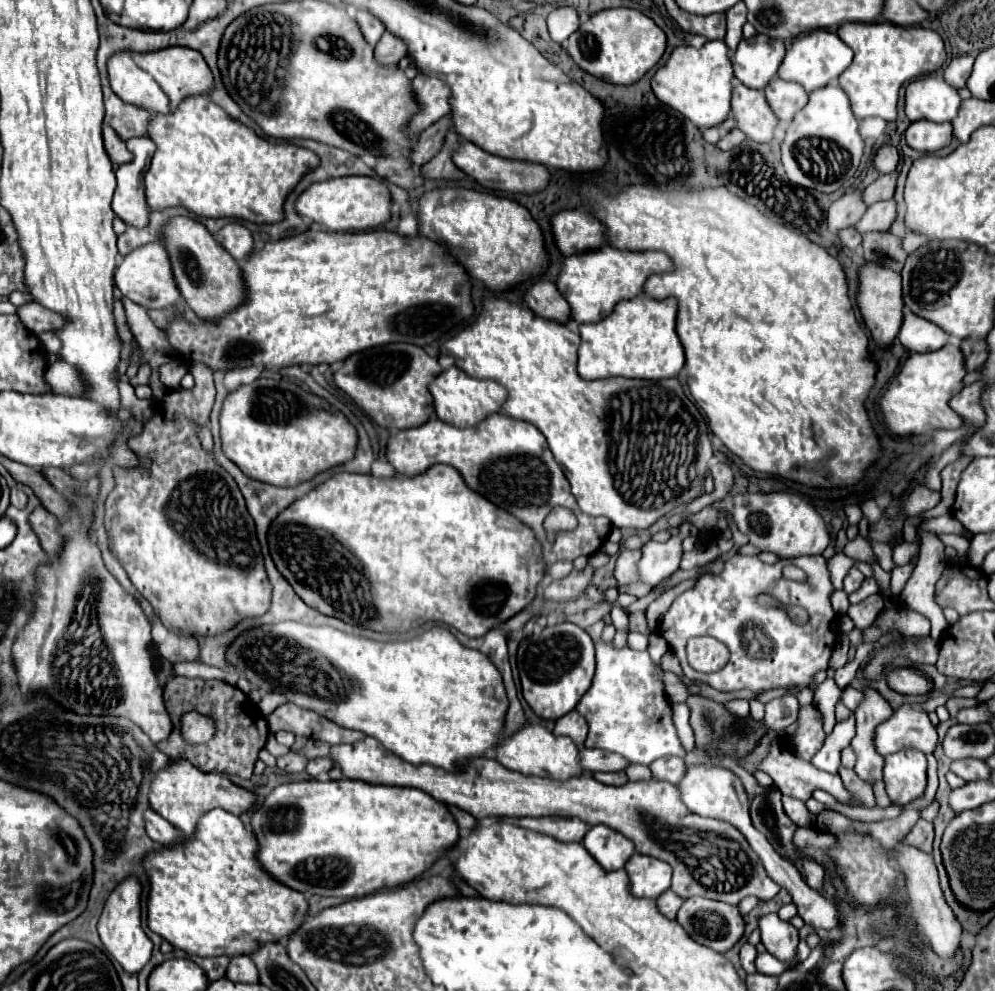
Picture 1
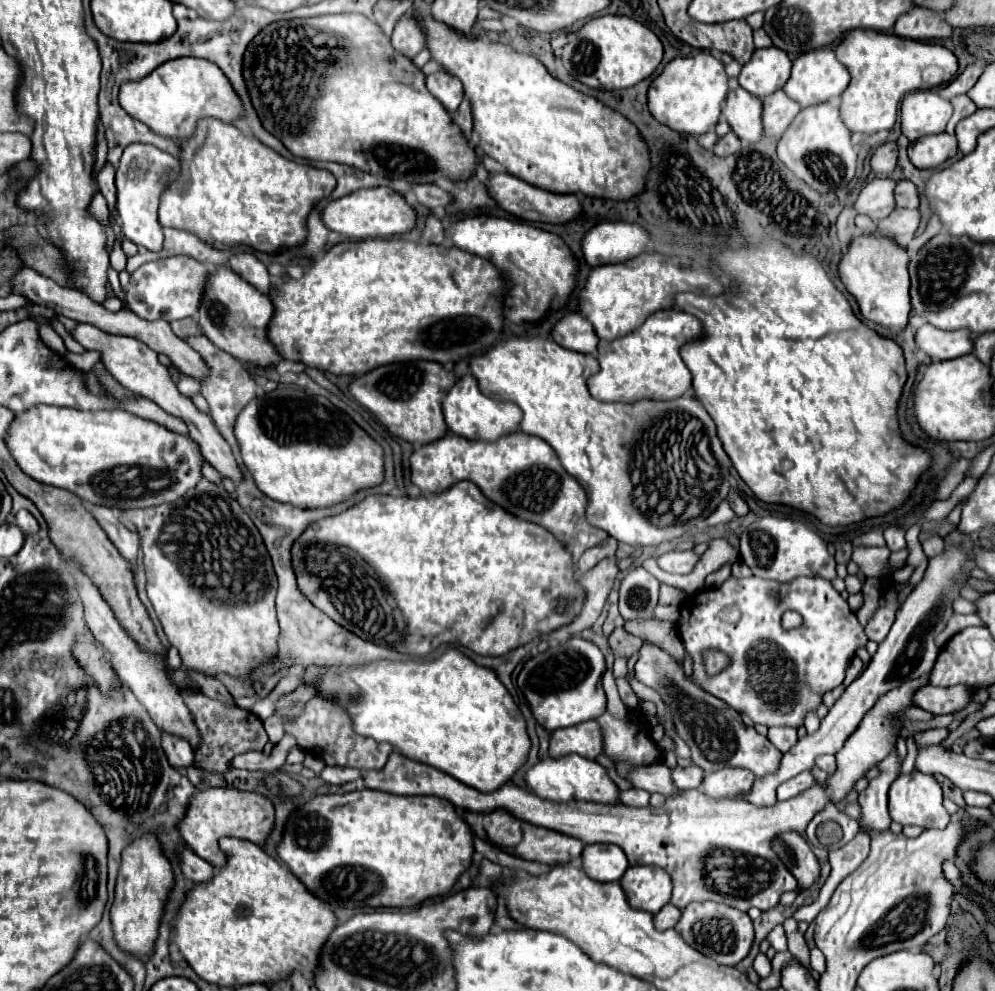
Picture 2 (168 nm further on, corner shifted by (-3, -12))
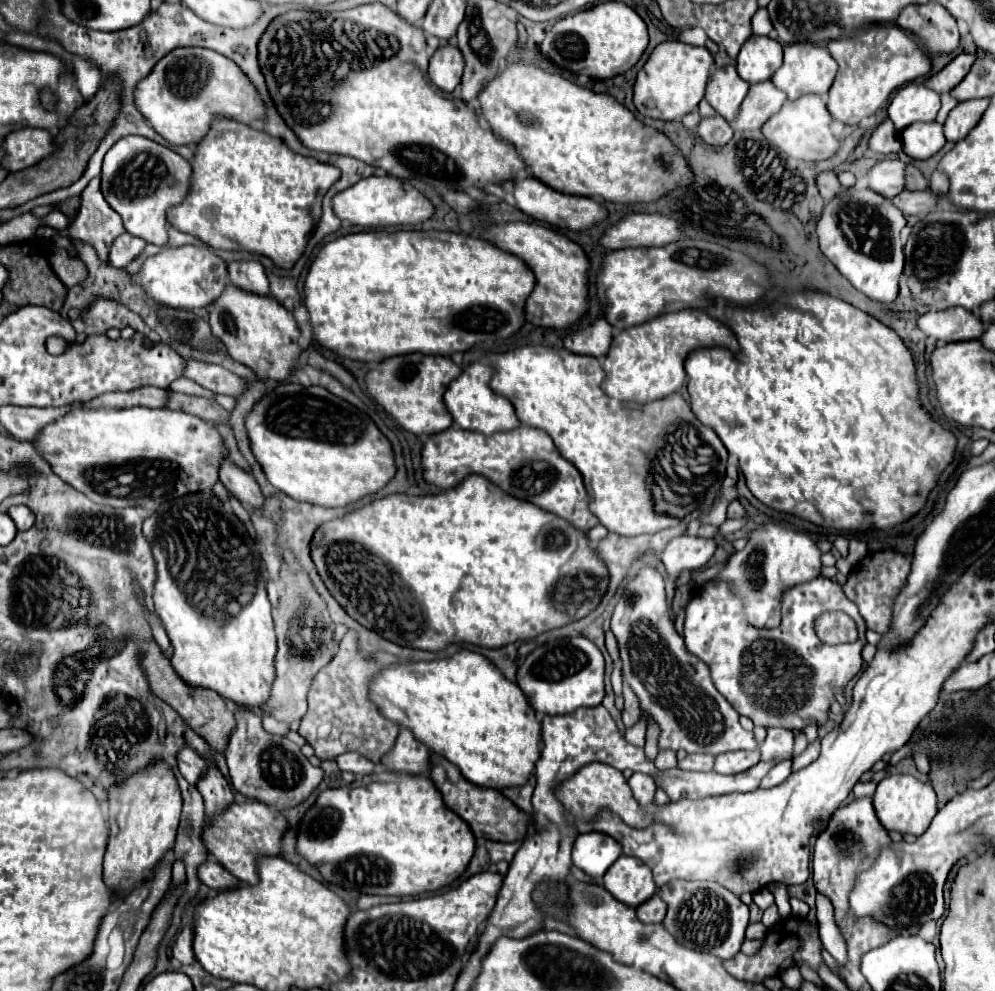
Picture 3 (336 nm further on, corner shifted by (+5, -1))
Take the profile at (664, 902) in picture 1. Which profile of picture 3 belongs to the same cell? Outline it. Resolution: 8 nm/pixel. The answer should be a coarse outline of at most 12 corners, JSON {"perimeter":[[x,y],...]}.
{"perimeter":[[654,894],[636,908],[644,924],[662,922],[666,916],[664,900]]}

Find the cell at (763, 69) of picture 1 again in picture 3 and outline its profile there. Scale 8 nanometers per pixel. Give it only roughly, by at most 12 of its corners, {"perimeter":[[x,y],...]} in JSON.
{"perimeter":[[750,36],[736,58],[748,84],[770,80],[782,64],[782,46]]}

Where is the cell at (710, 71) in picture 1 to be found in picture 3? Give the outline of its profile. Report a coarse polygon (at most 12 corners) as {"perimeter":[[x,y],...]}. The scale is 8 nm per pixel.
{"perimeter":[[662,42],[636,76],[634,106],[682,120],[706,94],[708,48]]}

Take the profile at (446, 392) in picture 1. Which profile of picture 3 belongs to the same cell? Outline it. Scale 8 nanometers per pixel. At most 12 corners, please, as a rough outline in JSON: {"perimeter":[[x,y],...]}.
{"perimeter":[[472,362],[444,394],[460,428],[494,434],[520,426],[490,390],[492,368]]}

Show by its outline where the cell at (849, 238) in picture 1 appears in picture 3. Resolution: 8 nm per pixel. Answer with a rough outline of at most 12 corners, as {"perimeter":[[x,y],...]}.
{"perimeter":[[834,172],[818,178],[820,194],[826,202],[838,196],[842,184]]}

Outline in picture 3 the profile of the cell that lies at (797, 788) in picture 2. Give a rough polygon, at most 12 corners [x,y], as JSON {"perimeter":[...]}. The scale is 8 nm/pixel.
{"perimeter":[[792,760],[776,764],[760,788],[772,788],[792,774]]}

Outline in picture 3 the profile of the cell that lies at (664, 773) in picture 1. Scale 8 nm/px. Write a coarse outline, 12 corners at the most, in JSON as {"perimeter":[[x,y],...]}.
{"perimeter":[[688,754],[678,762],[682,770],[708,772],[712,770],[714,756]]}

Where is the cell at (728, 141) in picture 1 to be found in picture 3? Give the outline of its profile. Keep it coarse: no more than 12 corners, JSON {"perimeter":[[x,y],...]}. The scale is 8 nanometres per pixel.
{"perimeter":[[722,116],[702,118],[698,134],[710,146],[724,146],[734,130]]}

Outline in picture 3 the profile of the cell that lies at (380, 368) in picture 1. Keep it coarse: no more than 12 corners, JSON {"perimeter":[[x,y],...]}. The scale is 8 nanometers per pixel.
{"perimeter":[[404,354],[366,376],[368,394],[408,432],[452,426],[448,356]]}

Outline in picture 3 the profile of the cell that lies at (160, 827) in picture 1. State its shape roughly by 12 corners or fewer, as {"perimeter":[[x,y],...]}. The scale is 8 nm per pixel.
{"perimeter":[[216,860],[198,868],[198,878],[212,890],[240,884]]}

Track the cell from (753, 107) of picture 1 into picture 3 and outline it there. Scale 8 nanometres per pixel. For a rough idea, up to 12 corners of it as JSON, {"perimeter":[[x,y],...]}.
{"perimeter":[[732,64],[714,70],[706,100],[728,122],[748,92]]}

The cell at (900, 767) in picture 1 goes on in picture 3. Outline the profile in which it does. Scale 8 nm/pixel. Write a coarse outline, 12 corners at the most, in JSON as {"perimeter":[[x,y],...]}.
{"perimeter":[[880,780],[874,810],[886,830],[920,836],[938,812],[932,784]]}

